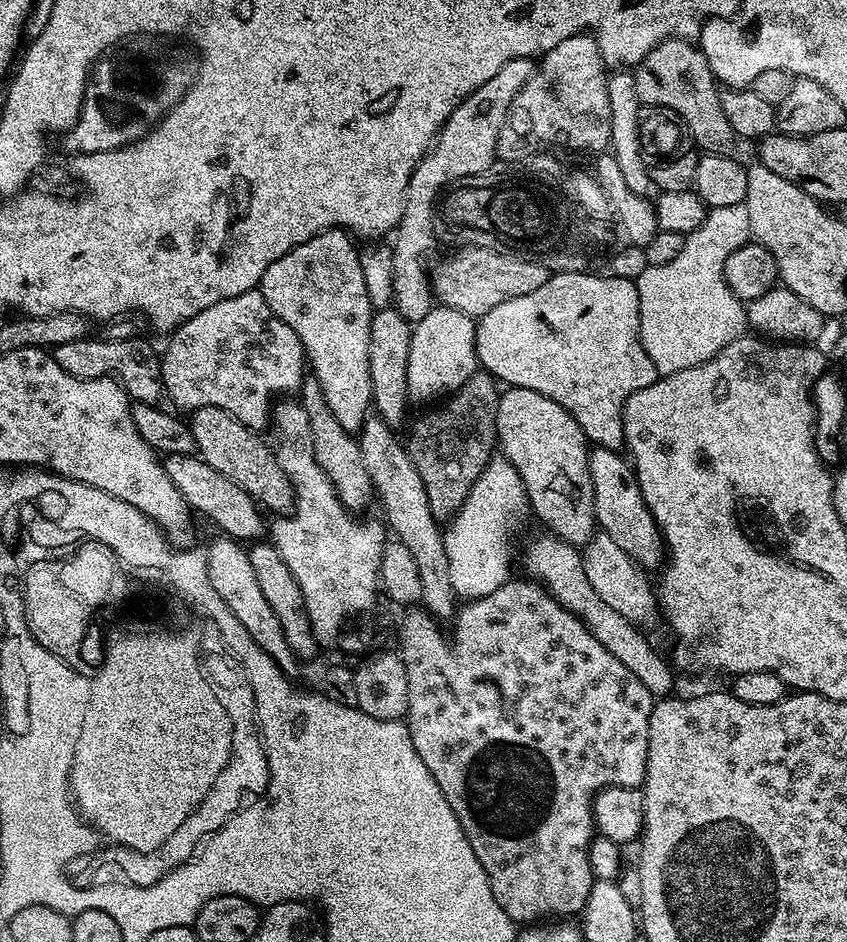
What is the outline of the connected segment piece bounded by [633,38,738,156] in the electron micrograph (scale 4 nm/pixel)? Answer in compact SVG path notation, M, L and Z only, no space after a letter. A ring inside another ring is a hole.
M673 38L654 46L650 54L643 56L635 65L633 80L639 103L650 108L669 108L678 114L701 153L712 156L735 153L738 137L722 110L721 89L704 53L693 41Z

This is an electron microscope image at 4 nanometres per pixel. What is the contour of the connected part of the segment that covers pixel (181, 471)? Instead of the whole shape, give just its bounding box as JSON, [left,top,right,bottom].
[163,454,266,542]

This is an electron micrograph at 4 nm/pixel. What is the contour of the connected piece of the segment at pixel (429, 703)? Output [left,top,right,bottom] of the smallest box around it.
[398,579,654,926]

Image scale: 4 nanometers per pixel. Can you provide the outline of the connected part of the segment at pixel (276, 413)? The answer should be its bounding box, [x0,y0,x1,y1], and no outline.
[270,398,386,652]

